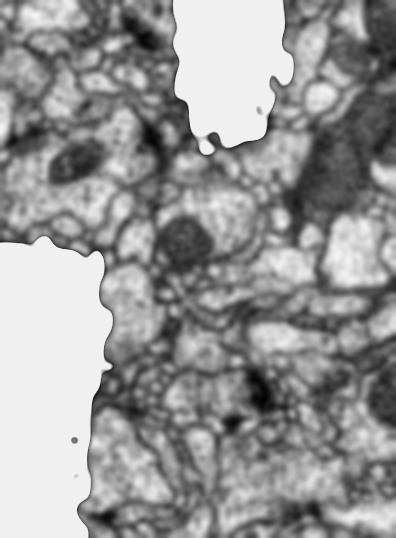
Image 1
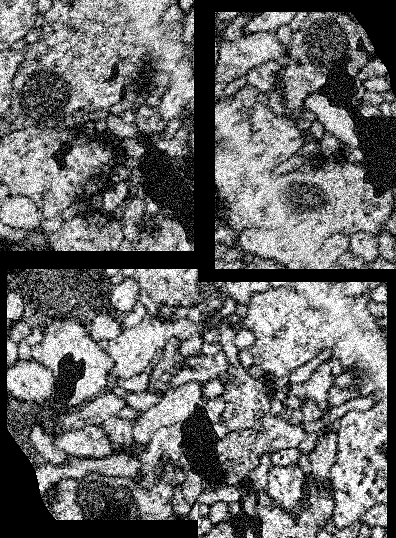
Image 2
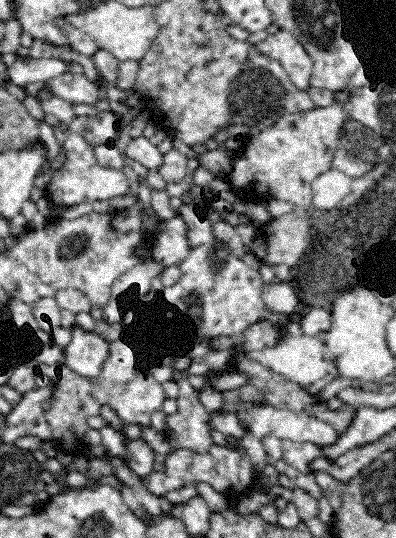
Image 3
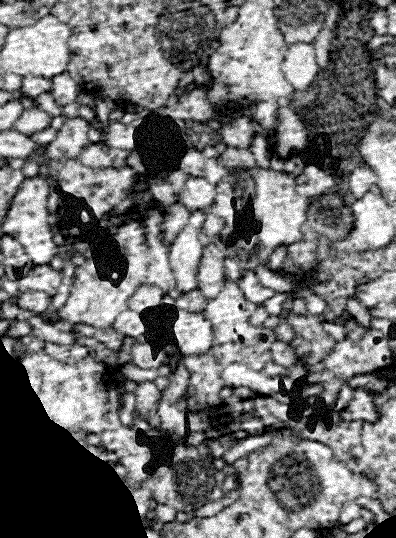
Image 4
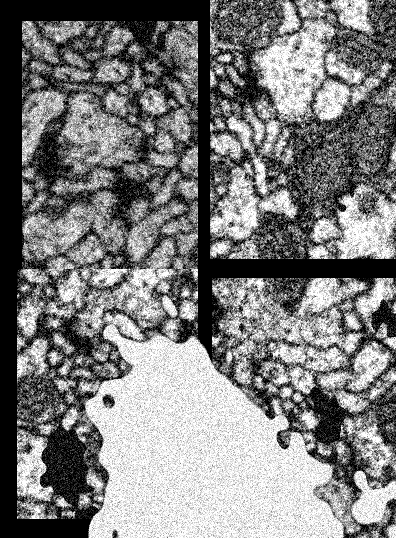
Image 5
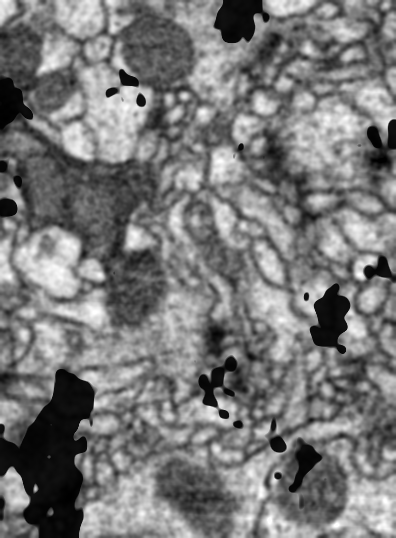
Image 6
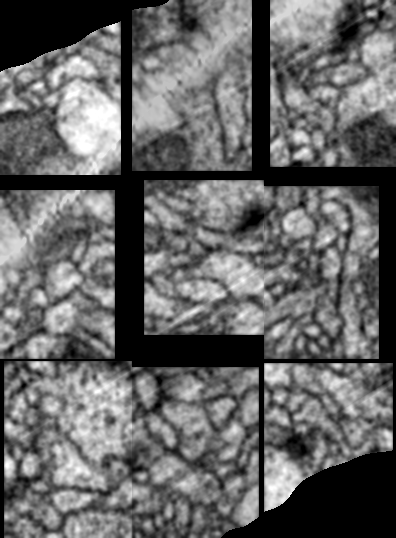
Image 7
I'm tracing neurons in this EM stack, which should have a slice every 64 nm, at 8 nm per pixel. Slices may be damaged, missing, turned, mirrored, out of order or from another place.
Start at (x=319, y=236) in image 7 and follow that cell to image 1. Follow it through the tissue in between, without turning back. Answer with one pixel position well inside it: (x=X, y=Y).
(x=182, y=423)

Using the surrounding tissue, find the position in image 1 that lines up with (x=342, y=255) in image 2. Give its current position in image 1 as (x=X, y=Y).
(x=62, y=235)

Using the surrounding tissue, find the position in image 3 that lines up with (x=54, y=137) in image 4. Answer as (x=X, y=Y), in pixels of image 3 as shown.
(x=87, y=113)

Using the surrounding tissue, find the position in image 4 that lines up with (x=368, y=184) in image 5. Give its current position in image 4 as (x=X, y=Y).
(x=376, y=116)

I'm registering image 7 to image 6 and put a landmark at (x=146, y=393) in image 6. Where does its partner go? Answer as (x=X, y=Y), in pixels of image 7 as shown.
(x=277, y=141)

